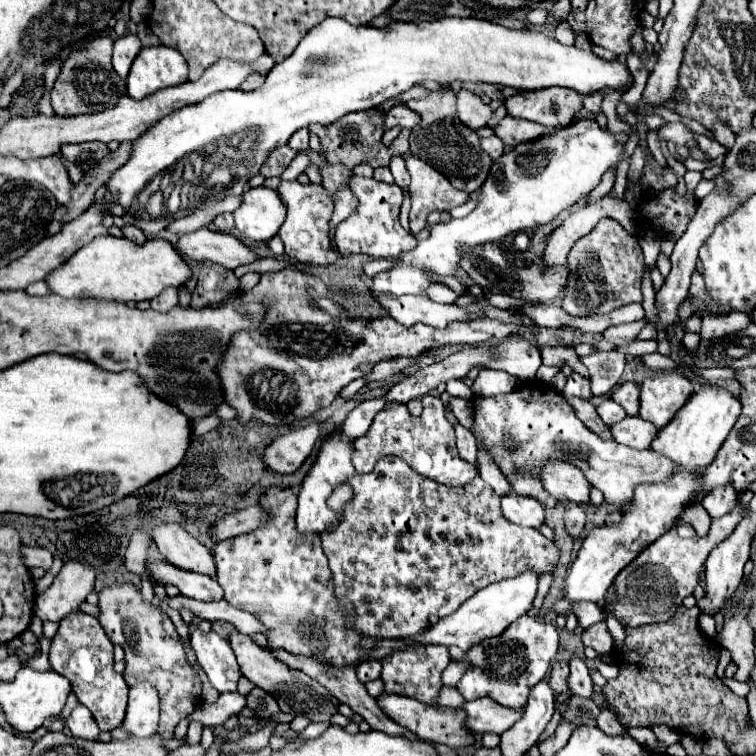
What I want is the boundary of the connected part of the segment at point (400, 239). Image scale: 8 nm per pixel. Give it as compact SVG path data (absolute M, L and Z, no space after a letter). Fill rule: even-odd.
M352 176L350 190L358 198L358 208L338 224L336 228L336 248L340 256L352 256L352 254L368 254L372 258L388 258L394 260L400 252L412 250L416 246L416 238L406 232L398 220L400 206L402 206L402 188L396 188L396 184L378 182L374 178L362 178Z

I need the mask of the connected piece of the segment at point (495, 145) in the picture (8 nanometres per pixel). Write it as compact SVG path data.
M488 136L488 138L480 138L480 146L482 146L482 150L492 158L492 160L496 160L502 152L504 152L504 144L502 144L502 140L498 138L498 136Z

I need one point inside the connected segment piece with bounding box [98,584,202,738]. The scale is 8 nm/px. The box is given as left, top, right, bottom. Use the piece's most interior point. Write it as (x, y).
(152, 646)

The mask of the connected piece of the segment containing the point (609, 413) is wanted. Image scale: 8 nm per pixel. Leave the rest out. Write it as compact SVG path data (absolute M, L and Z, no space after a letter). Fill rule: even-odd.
M606 398L600 406L598 406L598 414L600 414L600 418L604 420L604 424L616 424L618 420L622 420L624 416L626 416L626 412L624 412L624 408L620 408L614 400L610 400L610 398Z

